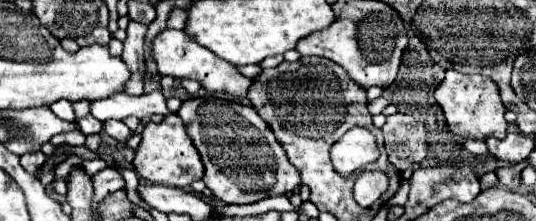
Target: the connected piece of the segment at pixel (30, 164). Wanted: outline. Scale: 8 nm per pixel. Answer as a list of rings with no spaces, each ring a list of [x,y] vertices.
[[[41,151],[21,155],[21,165],[23,165],[23,169],[25,169],[27,173],[35,173],[35,171],[41,167],[43,161],[45,161],[45,155],[43,155]]]

